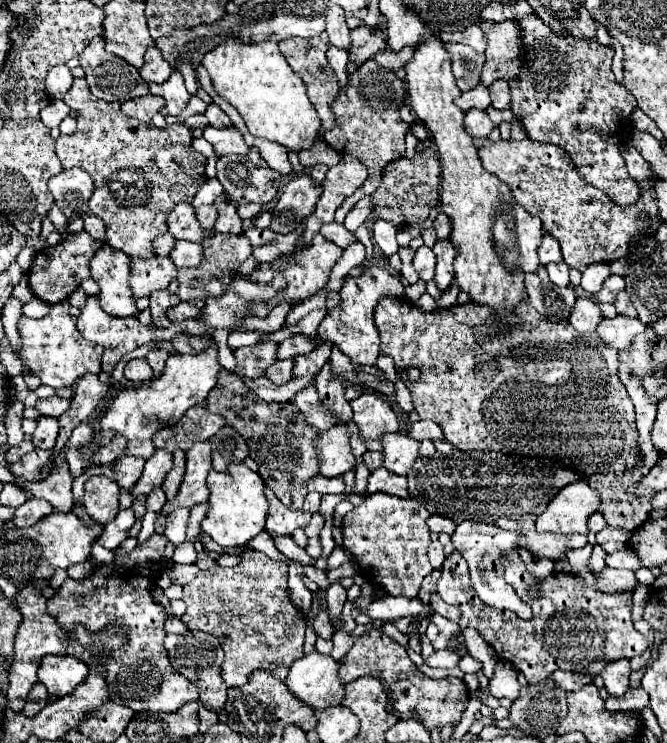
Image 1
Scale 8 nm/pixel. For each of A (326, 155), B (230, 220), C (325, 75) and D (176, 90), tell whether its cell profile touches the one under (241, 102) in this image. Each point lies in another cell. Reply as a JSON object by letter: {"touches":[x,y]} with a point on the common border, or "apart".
{"A":{"touches":[309,147]},"B":"apart","C":{"touches":[305,87]},"D":"apart"}

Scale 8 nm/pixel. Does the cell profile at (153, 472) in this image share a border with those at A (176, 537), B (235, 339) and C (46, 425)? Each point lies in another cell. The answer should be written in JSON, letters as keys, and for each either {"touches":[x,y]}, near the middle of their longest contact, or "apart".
{"A":"apart","B":"apart","C":"apart"}

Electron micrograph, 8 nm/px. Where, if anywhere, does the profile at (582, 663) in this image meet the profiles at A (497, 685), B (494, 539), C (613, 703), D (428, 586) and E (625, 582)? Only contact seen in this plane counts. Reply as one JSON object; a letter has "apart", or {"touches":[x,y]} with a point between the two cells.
{"A":{"touches":[510,663]},"B":{"touches":[505,582]},"C":"apart","D":{"touches":[438,580]},"E":{"touches":[612,592]}}

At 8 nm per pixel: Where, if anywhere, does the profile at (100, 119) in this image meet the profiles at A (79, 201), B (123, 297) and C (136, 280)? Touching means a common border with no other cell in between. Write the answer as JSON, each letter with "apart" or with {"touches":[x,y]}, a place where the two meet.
{"A":{"touches":[92,181]},"B":{"touches":[117,249]},"C":{"touches":[142,257]}}

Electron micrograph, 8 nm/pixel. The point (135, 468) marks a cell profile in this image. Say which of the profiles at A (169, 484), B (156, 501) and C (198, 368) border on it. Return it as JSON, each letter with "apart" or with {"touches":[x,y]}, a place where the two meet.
{"A":"apart","B":"apart","C":{"touches":[135,455]}}

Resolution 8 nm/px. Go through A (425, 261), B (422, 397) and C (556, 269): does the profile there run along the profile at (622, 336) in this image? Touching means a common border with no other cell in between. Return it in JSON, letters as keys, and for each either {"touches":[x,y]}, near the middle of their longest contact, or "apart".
{"A":"apart","B":{"touches":[604,342]},"C":"apart"}

